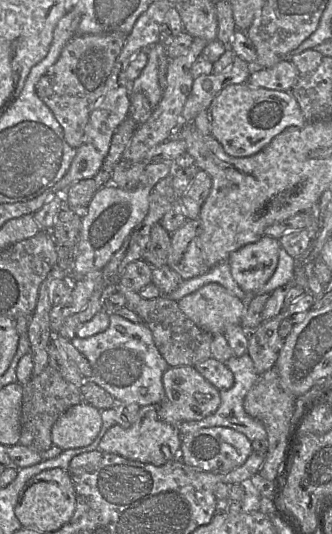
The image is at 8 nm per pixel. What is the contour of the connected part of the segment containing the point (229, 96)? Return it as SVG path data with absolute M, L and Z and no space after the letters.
M247 82L224 88L213 99L207 112L211 136L232 157L254 155L287 128L304 127L307 124L298 102L290 92L254 87Z

